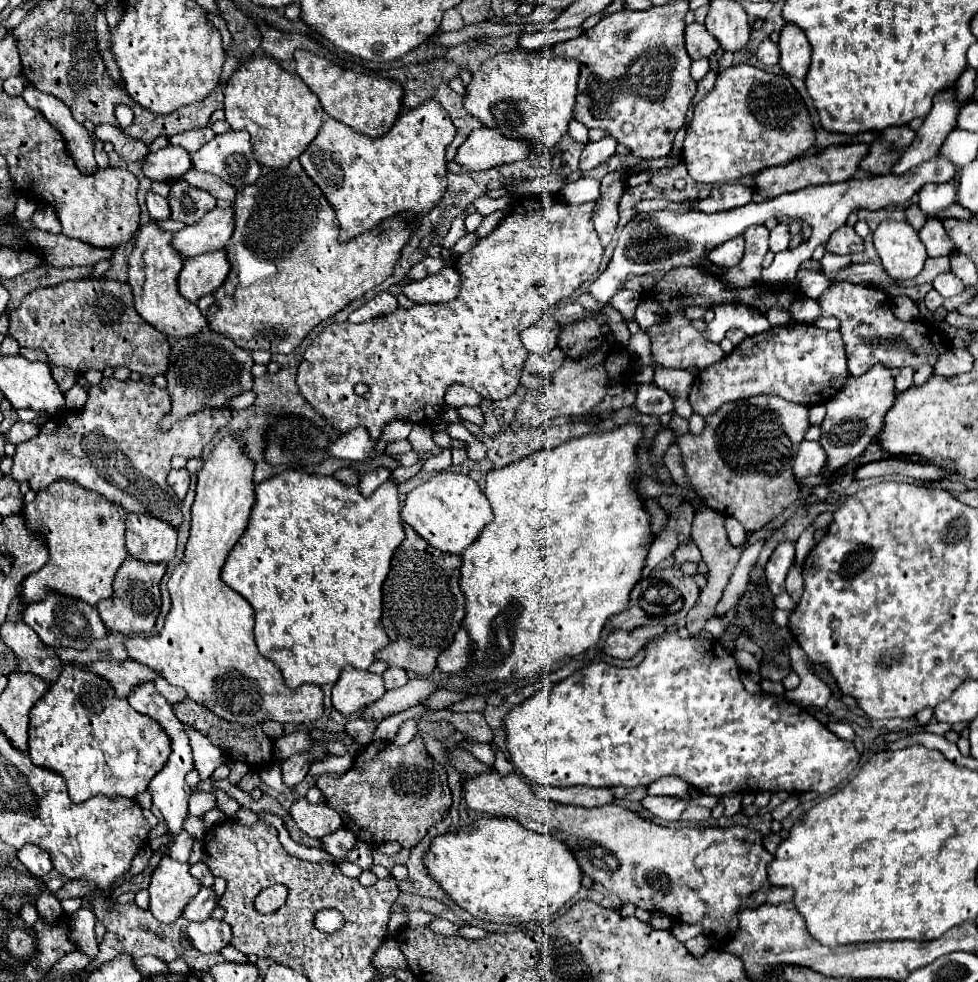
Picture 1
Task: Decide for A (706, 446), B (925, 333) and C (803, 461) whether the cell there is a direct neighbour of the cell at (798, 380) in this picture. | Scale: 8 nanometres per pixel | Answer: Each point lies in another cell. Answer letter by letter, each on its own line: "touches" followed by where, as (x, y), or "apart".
A: touches (755, 395)
B: touches (845, 352)
C: apart

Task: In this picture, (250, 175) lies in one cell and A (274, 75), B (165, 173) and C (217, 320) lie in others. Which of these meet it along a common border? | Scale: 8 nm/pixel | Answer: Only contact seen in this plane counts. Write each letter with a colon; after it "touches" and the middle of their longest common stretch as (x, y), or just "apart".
A: touches (251, 145)
B: touches (190, 160)
C: touches (252, 182)

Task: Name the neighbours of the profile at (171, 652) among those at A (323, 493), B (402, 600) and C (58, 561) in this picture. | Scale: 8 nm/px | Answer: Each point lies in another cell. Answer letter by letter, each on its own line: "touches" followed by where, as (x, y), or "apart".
A: touches (252, 607)
B: apart
C: apart

